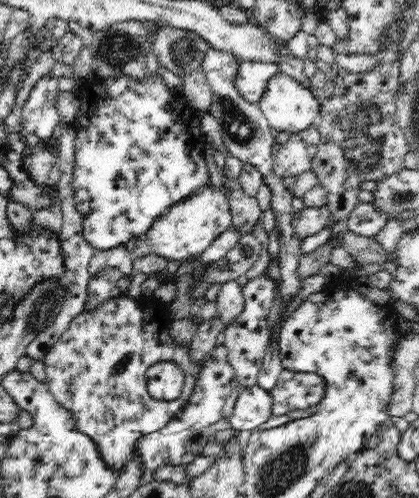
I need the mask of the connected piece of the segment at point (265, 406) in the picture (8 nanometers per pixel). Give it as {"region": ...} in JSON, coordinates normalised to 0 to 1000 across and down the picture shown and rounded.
{"region":[[[582,777],[568,787],[554,833],[547,841],[551,859],[611,863],[649,835],[649,797],[642,787],[616,777]]]}

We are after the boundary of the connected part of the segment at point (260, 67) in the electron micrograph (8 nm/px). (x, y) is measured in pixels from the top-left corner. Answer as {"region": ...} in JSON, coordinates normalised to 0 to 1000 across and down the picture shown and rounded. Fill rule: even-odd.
{"region":[[[578,124],[556,157],[556,173],[582,201],[611,209],[625,193],[635,163],[663,145],[673,145],[668,135],[642,124]]]}

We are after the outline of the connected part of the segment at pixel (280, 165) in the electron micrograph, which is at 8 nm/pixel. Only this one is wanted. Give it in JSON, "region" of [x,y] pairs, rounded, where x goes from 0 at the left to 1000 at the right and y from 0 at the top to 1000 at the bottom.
{"region":[[[735,253],[716,265],[668,263],[649,293],[652,339],[663,353],[704,353],[745,337],[766,273],[759,257]]]}

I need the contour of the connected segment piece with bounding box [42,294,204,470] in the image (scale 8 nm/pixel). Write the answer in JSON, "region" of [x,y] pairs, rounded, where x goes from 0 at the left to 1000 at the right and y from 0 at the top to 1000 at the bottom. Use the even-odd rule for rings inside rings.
{"region":[[[296,590],[263,596],[217,627],[177,637],[100,723],[110,741],[107,767],[134,807],[167,827],[186,861],[229,886],[243,922],[267,942],[296,940],[301,928],[315,920],[317,896],[329,880],[391,859],[432,827],[434,817],[453,803],[487,741],[487,723],[458,725],[451,689],[422,691],[408,683],[406,639],[389,616],[391,610],[370,596],[317,598]],[[377,725],[415,725],[437,739],[444,771],[430,799],[396,805],[356,793],[348,781],[351,743]]]}

